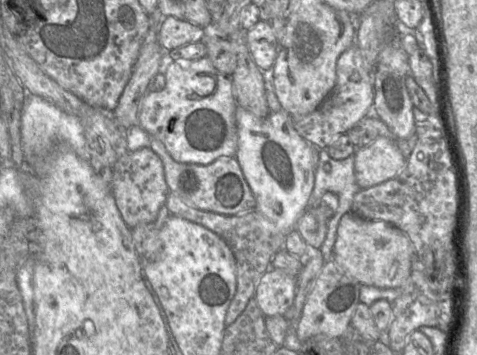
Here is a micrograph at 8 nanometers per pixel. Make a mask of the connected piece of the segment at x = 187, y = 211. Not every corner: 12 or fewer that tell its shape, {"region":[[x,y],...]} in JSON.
{"region":[[171,191],[172,215],[219,235],[236,263],[236,292],[226,327],[254,297],[282,232],[257,210],[218,214]]}

